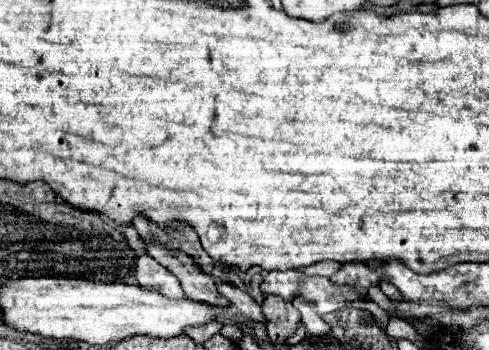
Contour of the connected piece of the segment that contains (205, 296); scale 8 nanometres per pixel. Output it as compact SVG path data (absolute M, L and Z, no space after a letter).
M150 243L150 245L146 245L146 249L148 249L152 259L156 259L160 265L166 265L166 269L172 271L180 279L182 289L184 289L188 299L210 303L216 307L228 307L230 305L230 303L226 303L226 297L222 297L214 289L214 279L210 275L202 273L194 265L194 261L190 257L186 257L182 251L166 249L160 243Z

